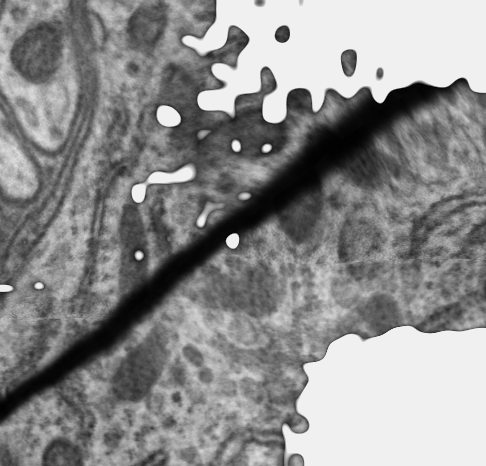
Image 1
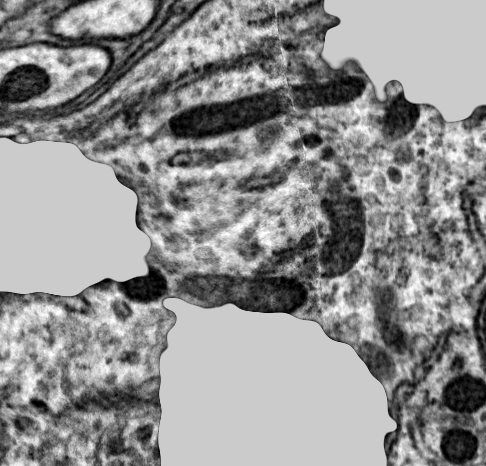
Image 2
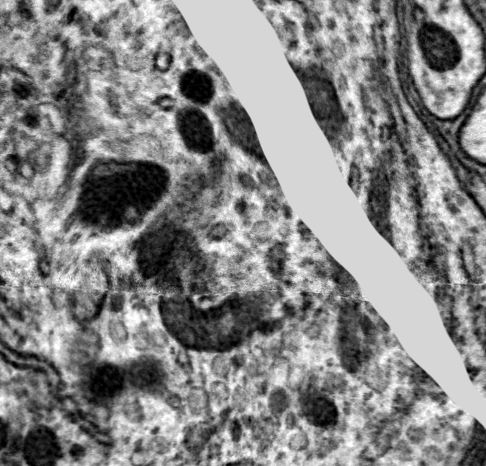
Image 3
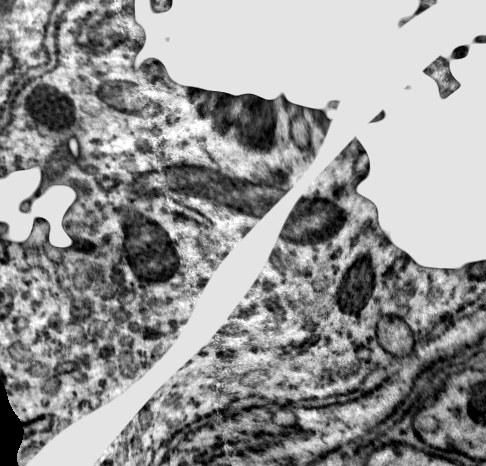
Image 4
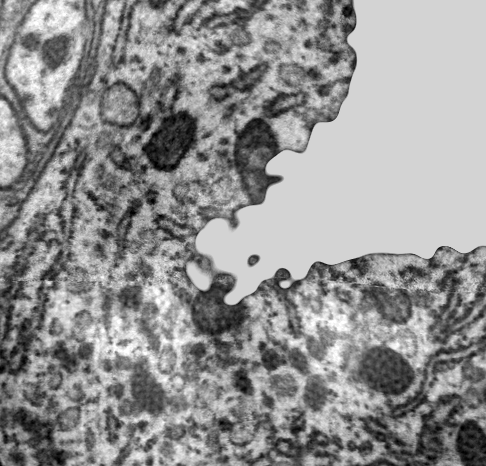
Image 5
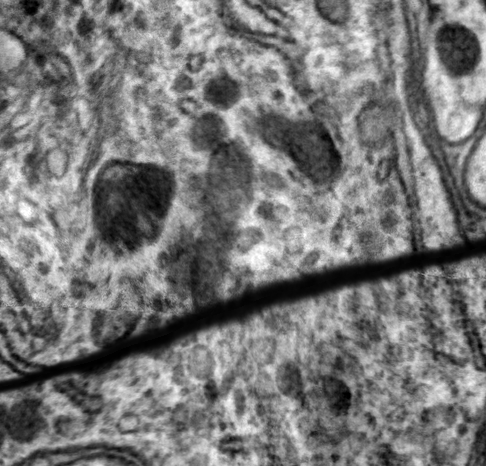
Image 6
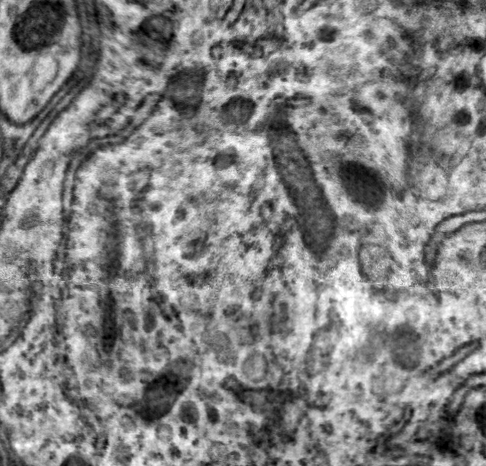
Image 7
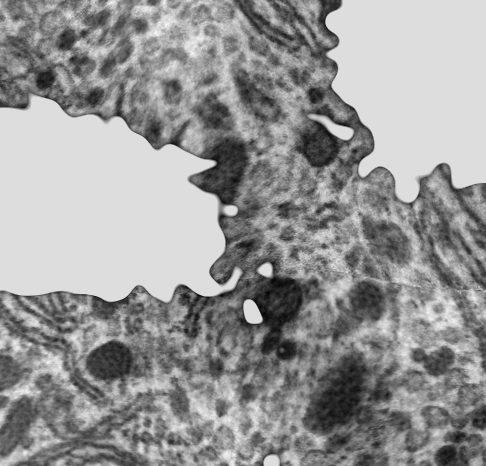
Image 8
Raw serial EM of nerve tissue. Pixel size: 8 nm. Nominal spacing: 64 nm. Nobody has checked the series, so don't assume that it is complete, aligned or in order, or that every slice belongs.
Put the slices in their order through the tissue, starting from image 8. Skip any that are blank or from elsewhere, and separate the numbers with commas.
8, 5, 4, 6, 3, 2, 1, 7

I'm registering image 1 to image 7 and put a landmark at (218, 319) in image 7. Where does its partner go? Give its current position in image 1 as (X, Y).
(198, 276)

